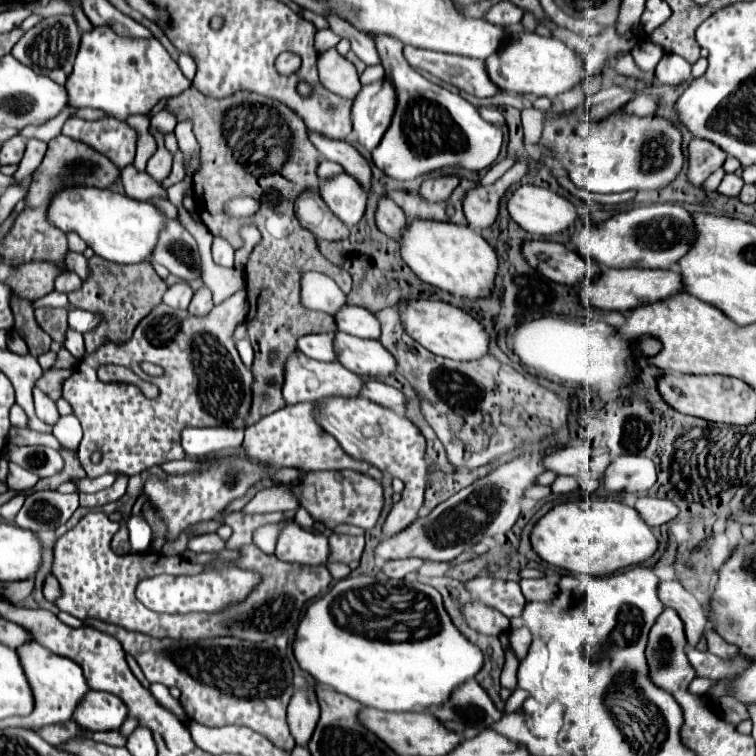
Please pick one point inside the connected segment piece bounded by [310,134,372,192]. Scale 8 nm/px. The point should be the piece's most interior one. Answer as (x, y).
(342, 153)

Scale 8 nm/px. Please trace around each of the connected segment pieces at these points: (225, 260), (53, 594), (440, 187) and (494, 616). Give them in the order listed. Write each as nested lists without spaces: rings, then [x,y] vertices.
[[[218,236],[214,238],[214,244],[212,244],[212,258],[216,264],[224,268],[234,268],[234,248]]]
[[[48,576],[44,582],[44,598],[48,602],[56,602],[60,598],[60,584],[54,576]]]
[[[444,176],[444,178],[428,178],[420,186],[420,198],[426,202],[446,202],[454,188],[460,184],[460,178],[456,176]]]
[[[470,602],[464,606],[464,616],[466,616],[466,622],[482,632],[482,634],[492,634],[492,636],[500,636],[510,628],[510,622],[506,616],[502,616],[500,612],[480,604],[480,602]]]

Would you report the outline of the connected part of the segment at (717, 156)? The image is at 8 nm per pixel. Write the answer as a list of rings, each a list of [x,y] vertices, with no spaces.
[[[692,140],[688,144],[688,170],[686,178],[692,186],[700,186],[714,170],[718,170],[726,160],[726,154],[712,146],[712,142],[704,140]]]

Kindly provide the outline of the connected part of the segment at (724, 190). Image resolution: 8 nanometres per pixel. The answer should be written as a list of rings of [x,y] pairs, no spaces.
[[[726,174],[716,192],[722,196],[728,196],[728,198],[736,198],[742,188],[744,188],[744,180],[738,174]]]

